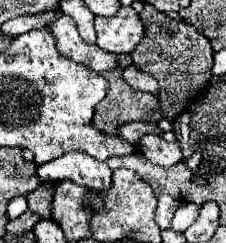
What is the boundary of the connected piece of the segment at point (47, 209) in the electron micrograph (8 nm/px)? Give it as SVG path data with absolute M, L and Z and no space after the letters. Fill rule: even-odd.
M43 182L37 186L37 190L33 190L31 194L27 194L29 200L29 210L37 212L41 218L51 218L51 202L53 202L53 184Z

